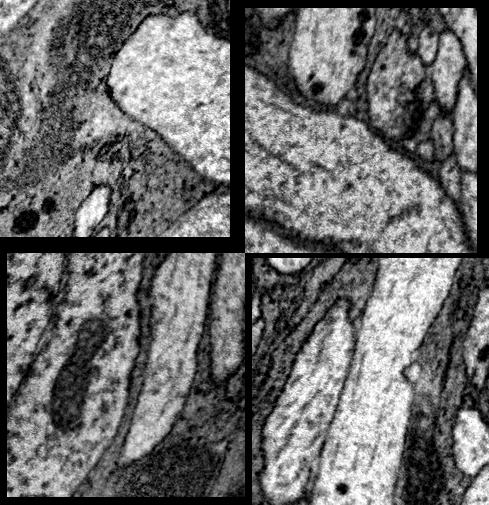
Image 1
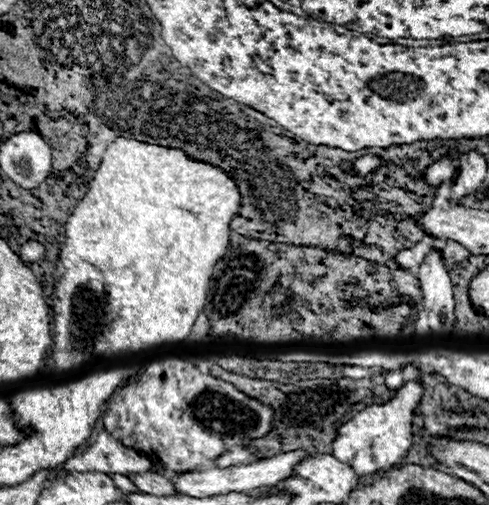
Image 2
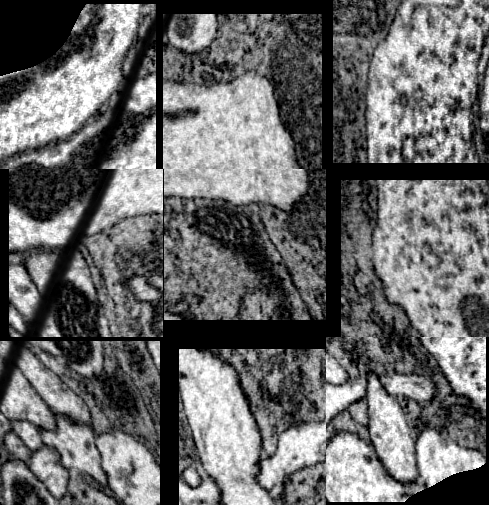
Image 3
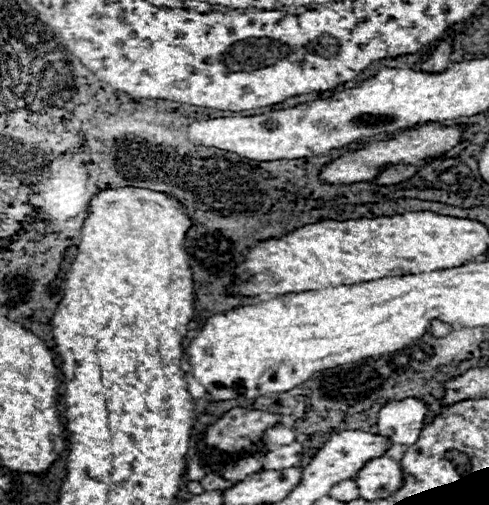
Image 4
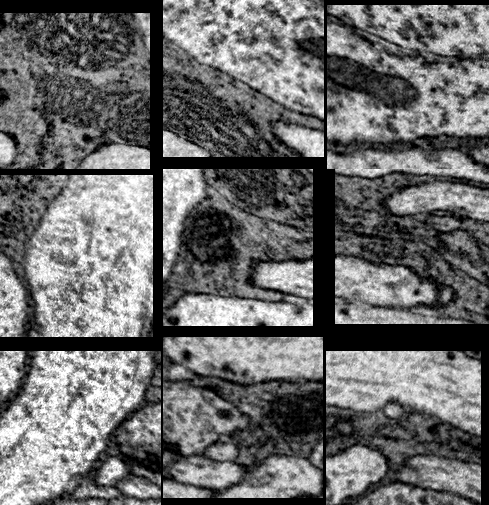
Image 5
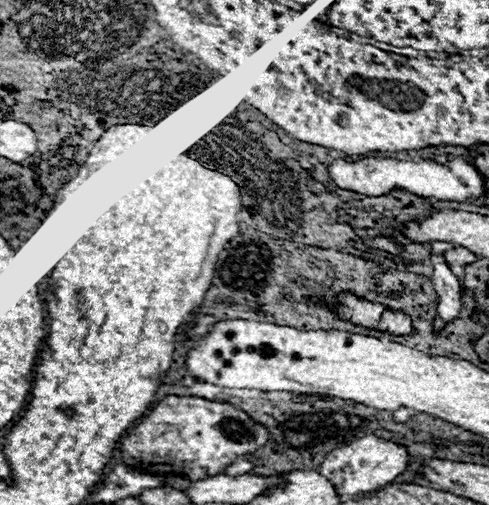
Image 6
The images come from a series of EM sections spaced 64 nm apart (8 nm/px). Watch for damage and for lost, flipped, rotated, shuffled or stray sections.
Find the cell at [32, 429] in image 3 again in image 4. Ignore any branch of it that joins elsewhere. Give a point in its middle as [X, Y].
[347, 492]

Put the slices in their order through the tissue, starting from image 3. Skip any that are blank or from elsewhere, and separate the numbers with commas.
3, 2, 6, 5, 1, 4

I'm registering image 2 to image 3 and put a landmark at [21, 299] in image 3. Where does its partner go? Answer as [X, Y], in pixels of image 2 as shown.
[121, 466]

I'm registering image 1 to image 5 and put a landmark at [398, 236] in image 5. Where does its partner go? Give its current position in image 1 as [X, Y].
[263, 370]

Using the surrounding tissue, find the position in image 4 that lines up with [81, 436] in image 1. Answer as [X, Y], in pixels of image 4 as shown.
[223, 82]

